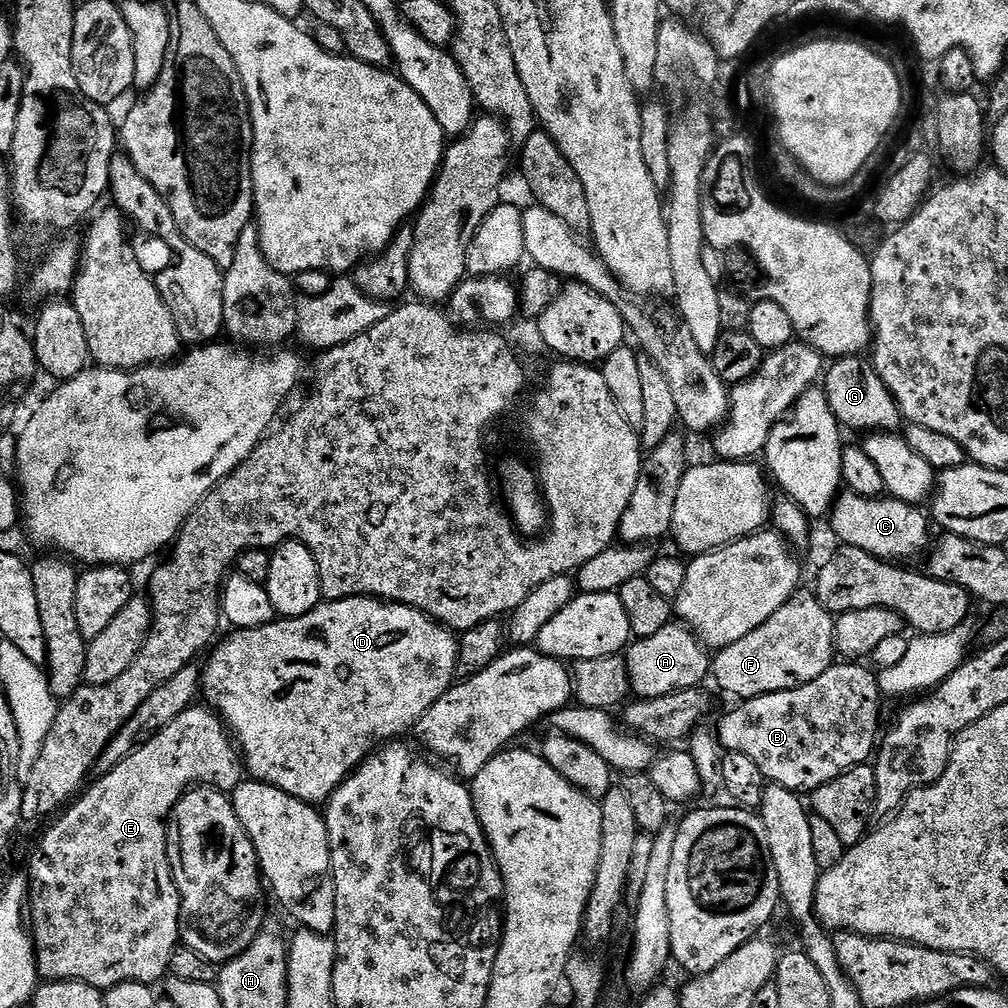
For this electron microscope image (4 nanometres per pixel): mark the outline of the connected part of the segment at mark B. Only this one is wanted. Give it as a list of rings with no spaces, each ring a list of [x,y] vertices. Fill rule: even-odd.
[[[838,662],[818,678],[802,687],[774,694],[756,696],[737,705],[716,726],[717,740],[723,751],[747,754],[758,765],[765,781],[786,786],[797,794],[808,794],[818,786],[833,781],[846,770],[867,763],[875,753],[880,729],[880,712],[884,695],[877,673],[858,662]]]

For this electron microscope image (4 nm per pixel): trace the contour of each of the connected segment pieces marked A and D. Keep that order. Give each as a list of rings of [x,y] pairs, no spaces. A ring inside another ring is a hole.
[[[673,622],[662,626],[658,634],[650,634],[650,638],[645,640],[636,640],[629,643],[626,649],[626,659],[628,662],[628,673],[630,674],[630,686],[632,687],[632,696],[641,700],[658,698],[662,694],[674,694],[678,690],[686,690],[703,685],[710,676],[710,652],[701,644],[692,629],[687,624]]]
[[[355,596],[345,600],[322,602],[304,616],[277,618],[261,628],[242,628],[231,634],[233,636],[226,637],[224,641],[221,639],[211,649],[212,658],[207,668],[205,666],[202,678],[203,699],[209,700],[205,701],[228,725],[228,731],[234,737],[242,753],[242,759],[251,779],[273,784],[278,790],[299,800],[305,800],[307,804],[313,806],[320,806],[327,802],[338,790],[342,781],[347,780],[385,742],[407,737],[404,735],[407,732],[409,735],[415,729],[422,714],[426,714],[426,710],[430,710],[430,706],[434,706],[434,702],[438,702],[438,698],[442,698],[442,694],[446,694],[457,679],[456,663],[460,653],[457,633],[451,628],[444,627],[439,620],[433,620],[431,616],[412,608],[409,604],[394,604],[370,596]]]

